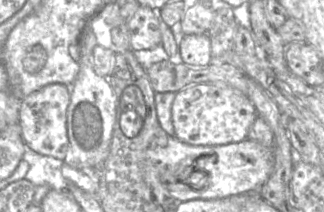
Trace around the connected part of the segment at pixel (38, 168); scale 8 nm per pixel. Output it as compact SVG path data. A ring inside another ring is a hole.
M26 145L22 159L30 166L24 178L35 186L46 184L63 195L67 195L67 191L71 190L69 186L74 182L65 178L60 171L63 164L69 164L68 152L63 160L59 160L39 154Z

